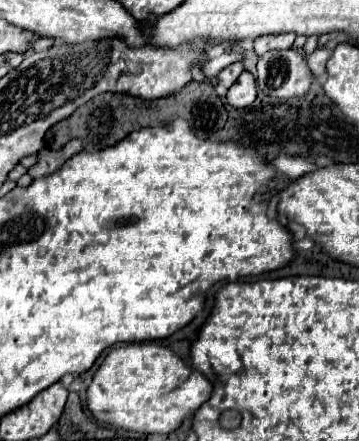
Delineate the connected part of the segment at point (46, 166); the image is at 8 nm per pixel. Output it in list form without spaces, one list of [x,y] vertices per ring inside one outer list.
[[[74,138],[74,140],[70,140],[64,148],[60,148],[60,150],[40,150],[38,152],[38,162],[32,166],[32,168],[28,168],[28,174],[32,176],[32,178],[40,178],[40,176],[46,176],[46,174],[50,174],[50,172],[54,172],[54,170],[58,170],[58,166],[62,166],[70,156],[74,156],[76,152],[80,152],[82,150],[82,144],[78,142],[78,138]]]

